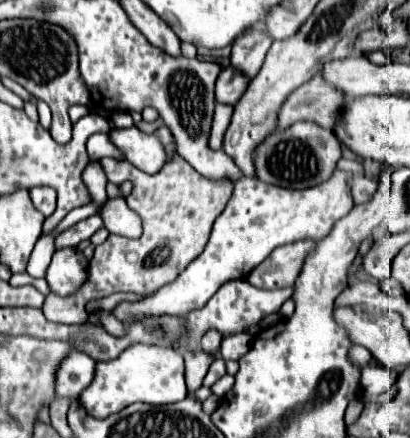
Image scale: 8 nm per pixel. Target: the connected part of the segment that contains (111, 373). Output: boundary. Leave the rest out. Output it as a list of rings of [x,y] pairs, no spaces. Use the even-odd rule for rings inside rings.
[[[133,344],[119,358],[109,362],[97,362],[93,382],[81,392],[79,400],[85,410],[95,418],[105,418],[123,410],[129,404],[173,404],[185,398],[185,362],[183,356],[173,348],[149,346],[149,344]]]

